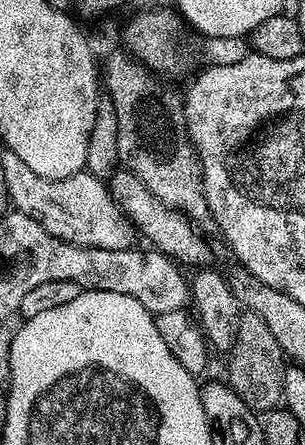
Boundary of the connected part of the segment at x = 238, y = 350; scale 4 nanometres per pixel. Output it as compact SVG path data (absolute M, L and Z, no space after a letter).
M247 311L240 316L235 342L226 361L227 384L256 414L266 414L282 402L285 354L277 339L273 339L273 334L269 332L269 327L265 319L261 319L261 315Z

